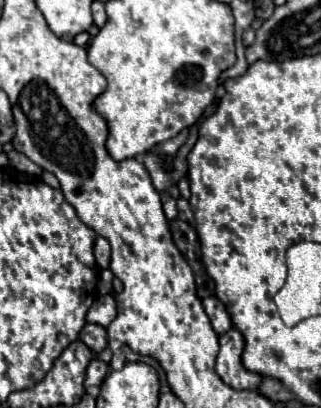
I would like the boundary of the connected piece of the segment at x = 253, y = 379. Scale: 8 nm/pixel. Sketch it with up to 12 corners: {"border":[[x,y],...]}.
{"border":[[237,329],[219,335],[217,375],[233,389],[257,389],[261,375],[241,363]]}

